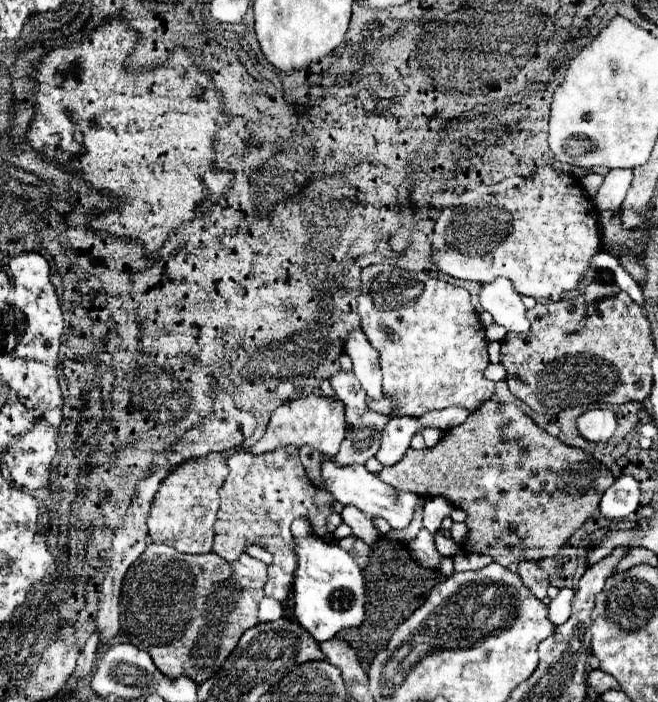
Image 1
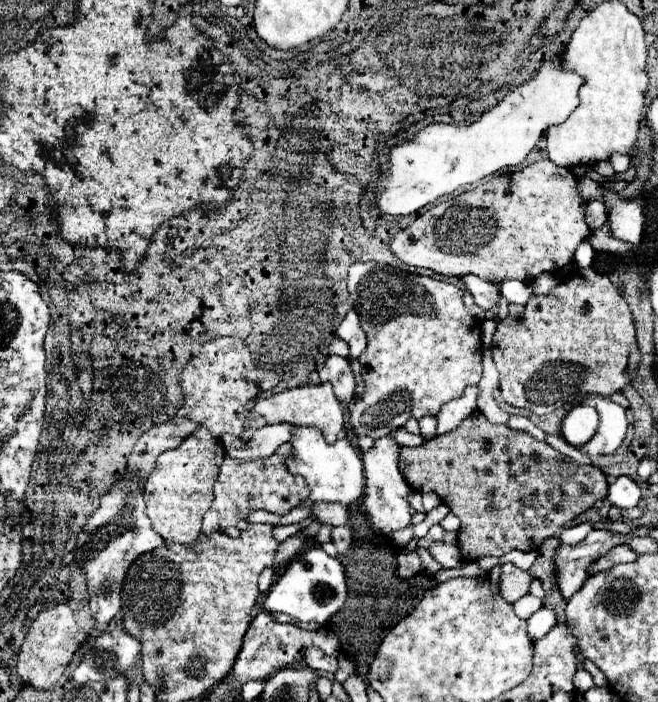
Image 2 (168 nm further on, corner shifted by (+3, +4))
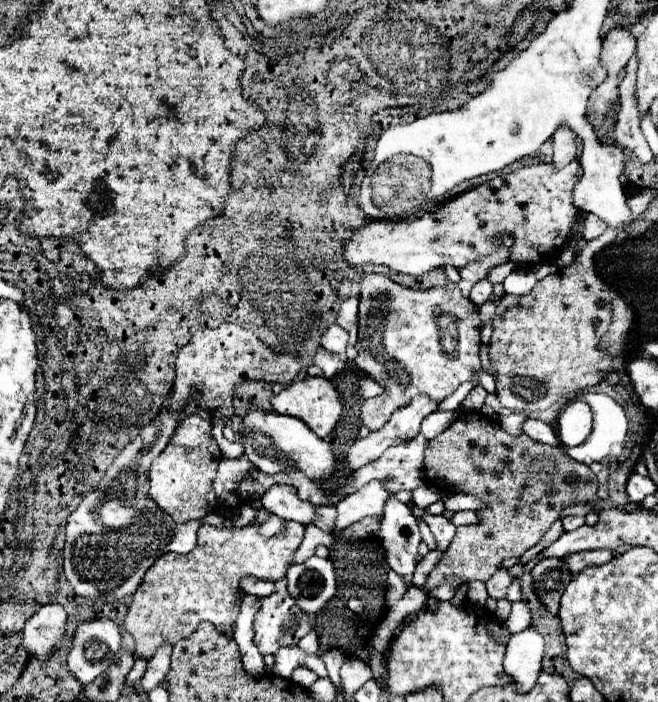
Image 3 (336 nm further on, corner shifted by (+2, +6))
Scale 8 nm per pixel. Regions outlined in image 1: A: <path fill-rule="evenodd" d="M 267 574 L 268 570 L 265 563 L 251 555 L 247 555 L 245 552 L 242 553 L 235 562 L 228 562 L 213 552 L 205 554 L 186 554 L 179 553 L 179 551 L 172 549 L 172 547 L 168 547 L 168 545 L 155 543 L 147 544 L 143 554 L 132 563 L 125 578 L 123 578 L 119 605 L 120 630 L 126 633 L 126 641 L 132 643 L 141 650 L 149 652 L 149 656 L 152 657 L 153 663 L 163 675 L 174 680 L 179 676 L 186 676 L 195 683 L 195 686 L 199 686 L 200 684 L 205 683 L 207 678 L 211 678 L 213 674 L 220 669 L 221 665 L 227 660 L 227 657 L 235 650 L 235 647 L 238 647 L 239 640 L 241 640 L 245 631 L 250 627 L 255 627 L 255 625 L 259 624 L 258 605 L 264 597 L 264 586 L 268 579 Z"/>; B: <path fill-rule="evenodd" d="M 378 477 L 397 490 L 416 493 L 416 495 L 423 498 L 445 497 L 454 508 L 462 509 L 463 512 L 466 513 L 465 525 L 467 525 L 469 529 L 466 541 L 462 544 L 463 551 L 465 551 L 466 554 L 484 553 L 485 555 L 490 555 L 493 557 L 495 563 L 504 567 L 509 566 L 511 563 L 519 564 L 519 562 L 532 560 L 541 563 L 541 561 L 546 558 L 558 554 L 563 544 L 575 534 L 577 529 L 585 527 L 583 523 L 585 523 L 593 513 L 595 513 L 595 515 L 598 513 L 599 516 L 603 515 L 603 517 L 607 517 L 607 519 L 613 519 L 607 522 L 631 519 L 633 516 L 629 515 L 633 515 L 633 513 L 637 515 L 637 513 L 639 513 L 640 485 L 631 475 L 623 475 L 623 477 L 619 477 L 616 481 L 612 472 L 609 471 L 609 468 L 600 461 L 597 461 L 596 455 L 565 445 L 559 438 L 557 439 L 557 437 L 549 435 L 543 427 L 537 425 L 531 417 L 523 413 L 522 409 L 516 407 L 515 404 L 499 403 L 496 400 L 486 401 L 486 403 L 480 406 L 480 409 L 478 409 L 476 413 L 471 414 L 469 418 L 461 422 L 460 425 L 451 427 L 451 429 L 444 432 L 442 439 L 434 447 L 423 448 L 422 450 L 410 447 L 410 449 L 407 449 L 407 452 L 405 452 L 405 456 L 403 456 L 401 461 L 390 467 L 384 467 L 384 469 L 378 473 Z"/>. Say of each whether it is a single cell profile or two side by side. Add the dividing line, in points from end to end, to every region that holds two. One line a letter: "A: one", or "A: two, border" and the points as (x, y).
A: one
B: two, border (615, 480), (602, 493), (599, 499), (598, 513)

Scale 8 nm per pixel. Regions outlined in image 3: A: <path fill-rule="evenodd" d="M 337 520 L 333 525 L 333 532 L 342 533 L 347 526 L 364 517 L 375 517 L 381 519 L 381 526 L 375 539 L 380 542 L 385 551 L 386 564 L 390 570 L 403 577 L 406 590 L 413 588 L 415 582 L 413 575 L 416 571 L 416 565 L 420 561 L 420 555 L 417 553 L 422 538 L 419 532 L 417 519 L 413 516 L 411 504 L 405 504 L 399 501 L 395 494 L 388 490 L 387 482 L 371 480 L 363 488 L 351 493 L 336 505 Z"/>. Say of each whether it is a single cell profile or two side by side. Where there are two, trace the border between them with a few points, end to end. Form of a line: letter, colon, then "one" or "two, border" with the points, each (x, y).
A: two, border (390, 493), (384, 501), (381, 518)

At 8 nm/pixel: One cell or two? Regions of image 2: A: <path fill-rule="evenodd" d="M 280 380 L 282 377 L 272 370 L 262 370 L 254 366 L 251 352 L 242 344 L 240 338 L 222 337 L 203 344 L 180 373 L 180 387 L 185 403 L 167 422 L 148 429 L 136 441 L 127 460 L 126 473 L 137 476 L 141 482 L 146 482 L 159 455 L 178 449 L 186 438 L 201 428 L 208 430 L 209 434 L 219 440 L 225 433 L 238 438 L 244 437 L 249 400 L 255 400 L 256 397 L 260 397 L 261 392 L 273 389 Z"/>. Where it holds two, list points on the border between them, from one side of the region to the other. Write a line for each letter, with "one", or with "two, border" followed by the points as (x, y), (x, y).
A: one

